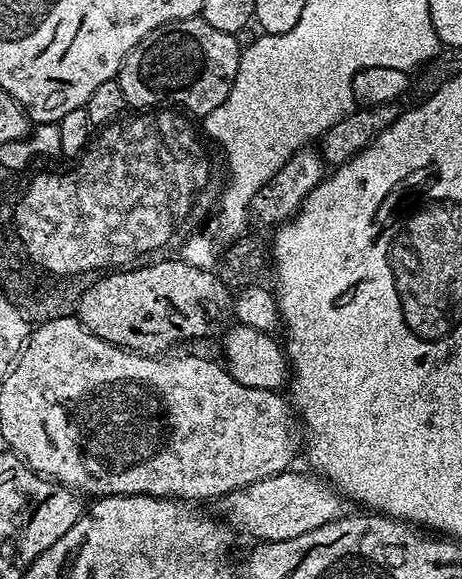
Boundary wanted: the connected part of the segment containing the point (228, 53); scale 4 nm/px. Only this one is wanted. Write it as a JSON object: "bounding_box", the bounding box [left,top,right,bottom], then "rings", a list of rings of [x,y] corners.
{"bounding_box":[116,16,242,117],"rings":[[[189,16],[187,20],[173,20],[160,25],[144,37],[122,61],[122,69],[118,72],[116,79],[120,90],[124,90],[127,105],[131,109],[133,107],[157,109],[159,106],[169,106],[191,117],[206,117],[209,112],[216,110],[216,106],[224,102],[224,98],[228,98],[232,90],[232,82],[236,82],[236,70],[242,57],[238,40],[237,35],[216,30],[198,16]]]}

